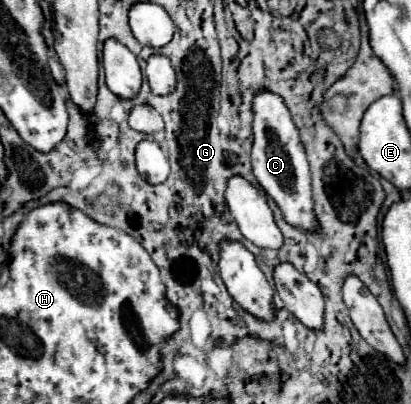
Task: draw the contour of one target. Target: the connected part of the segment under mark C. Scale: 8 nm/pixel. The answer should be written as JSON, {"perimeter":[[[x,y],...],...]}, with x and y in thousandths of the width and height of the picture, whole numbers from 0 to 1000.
{"perimeter":[[[625,223],[616,238],[616,431],[645,475],[674,500],[689,525],[693,550],[732,564],[766,569],[762,490],[757,490],[757,436],[742,361],[727,342],[727,322],[708,292],[703,267],[693,262],[679,233],[655,223]]]}

